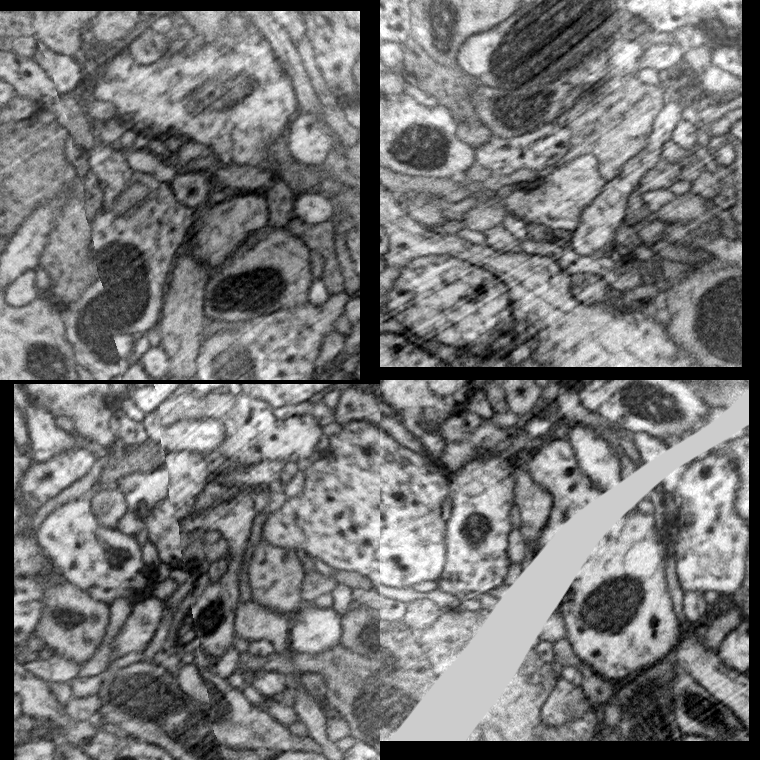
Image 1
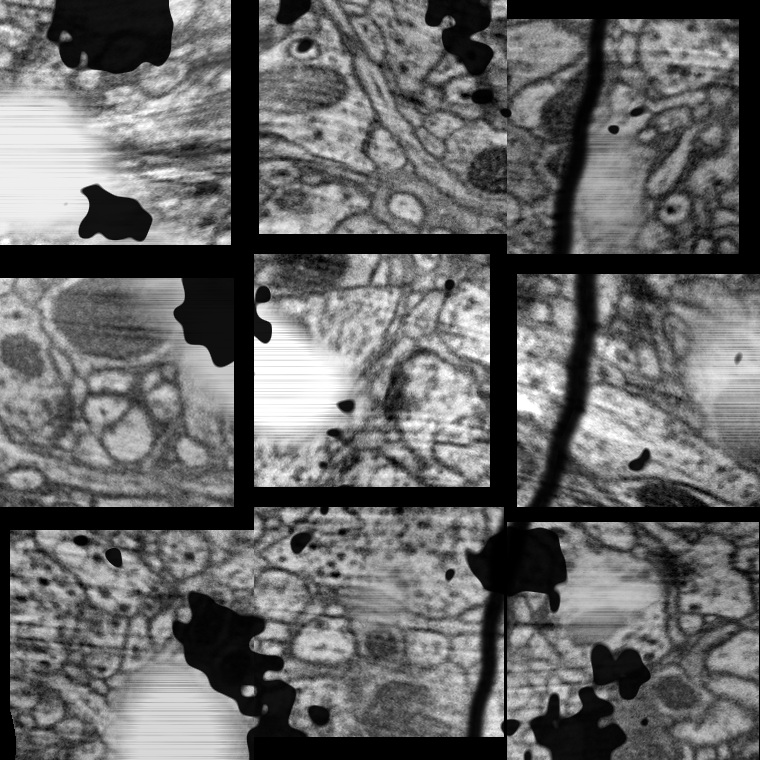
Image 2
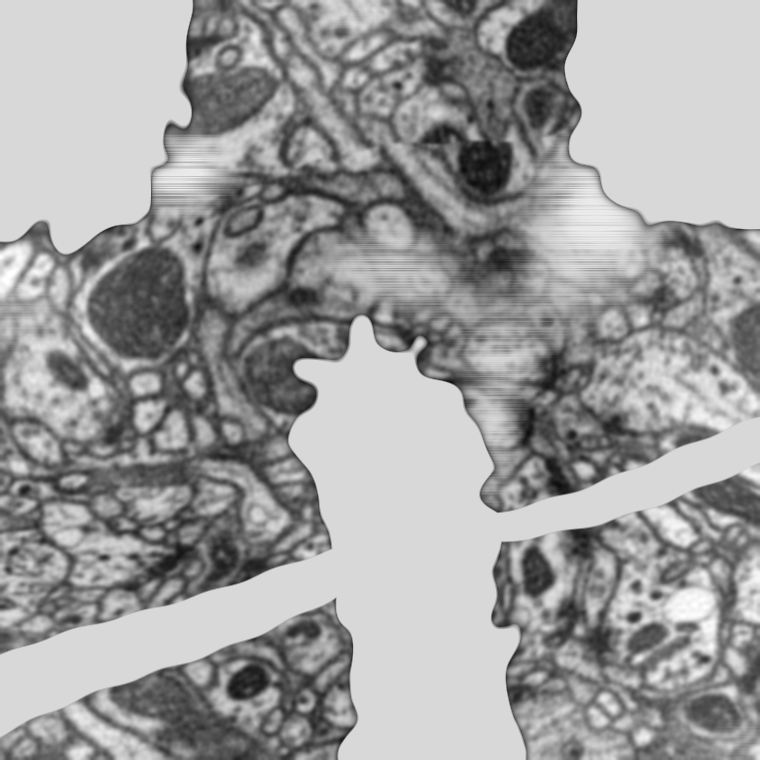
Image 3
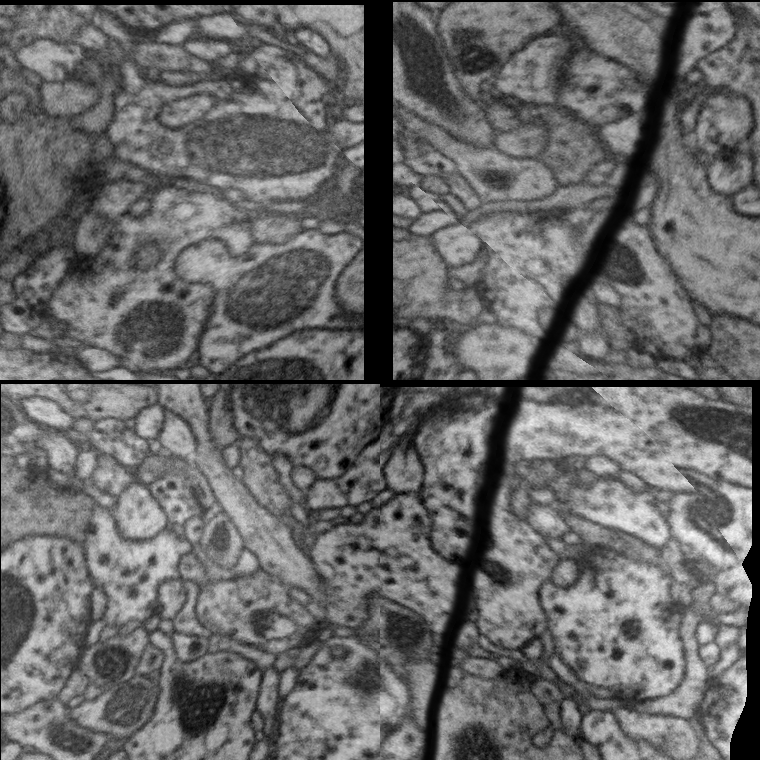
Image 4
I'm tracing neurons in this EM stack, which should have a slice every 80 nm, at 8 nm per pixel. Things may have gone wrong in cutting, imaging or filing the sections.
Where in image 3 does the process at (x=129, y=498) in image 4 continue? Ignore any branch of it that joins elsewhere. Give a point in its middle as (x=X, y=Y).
(x=155, y=505)

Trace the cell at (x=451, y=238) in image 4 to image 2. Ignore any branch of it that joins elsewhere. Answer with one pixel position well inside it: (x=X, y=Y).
(x=408, y=208)

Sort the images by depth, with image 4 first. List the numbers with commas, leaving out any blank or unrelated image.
4, 3, 2, 1

